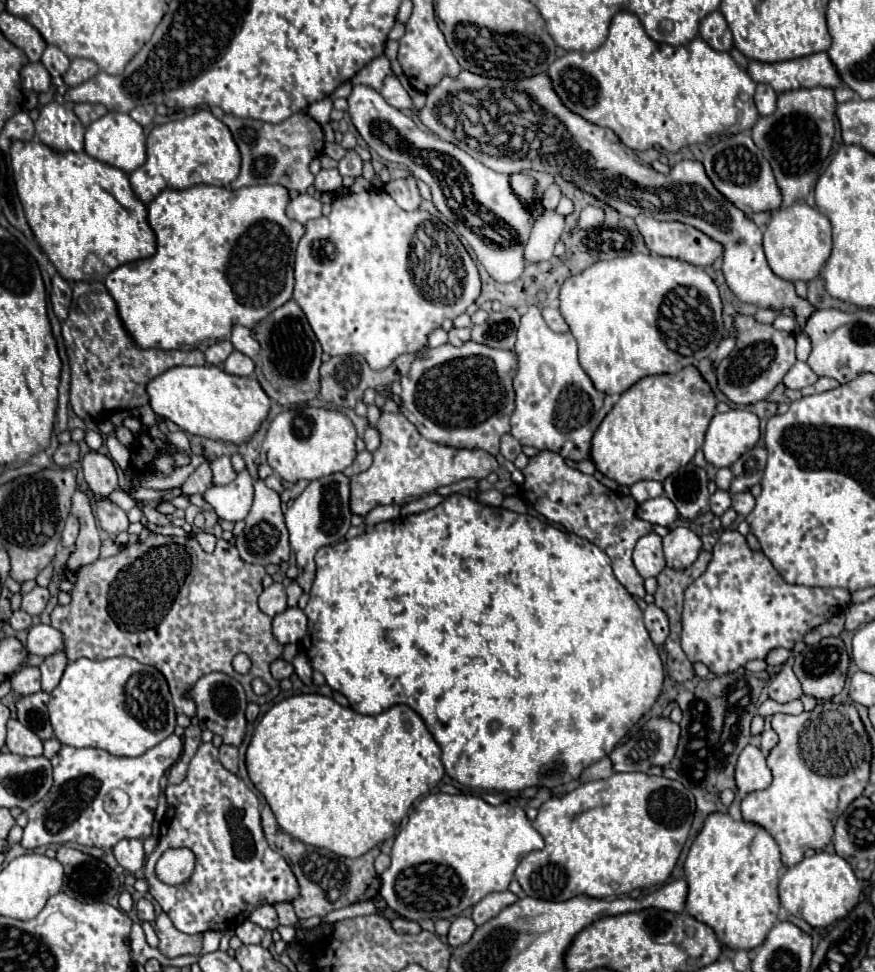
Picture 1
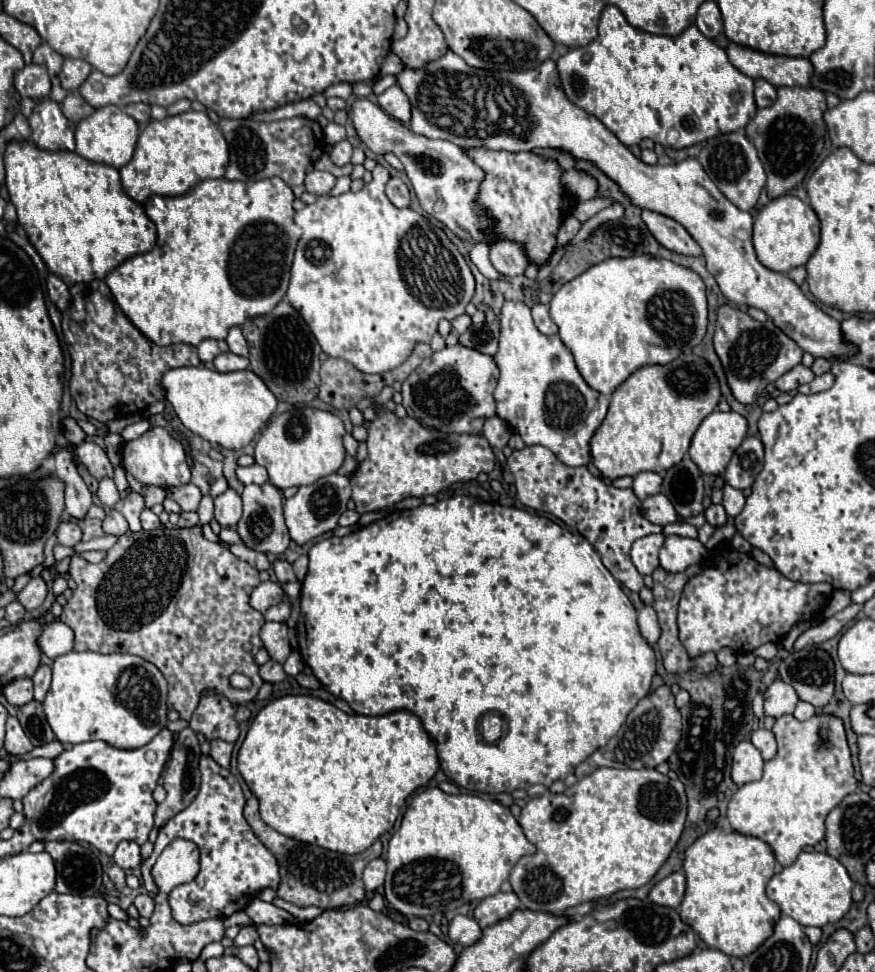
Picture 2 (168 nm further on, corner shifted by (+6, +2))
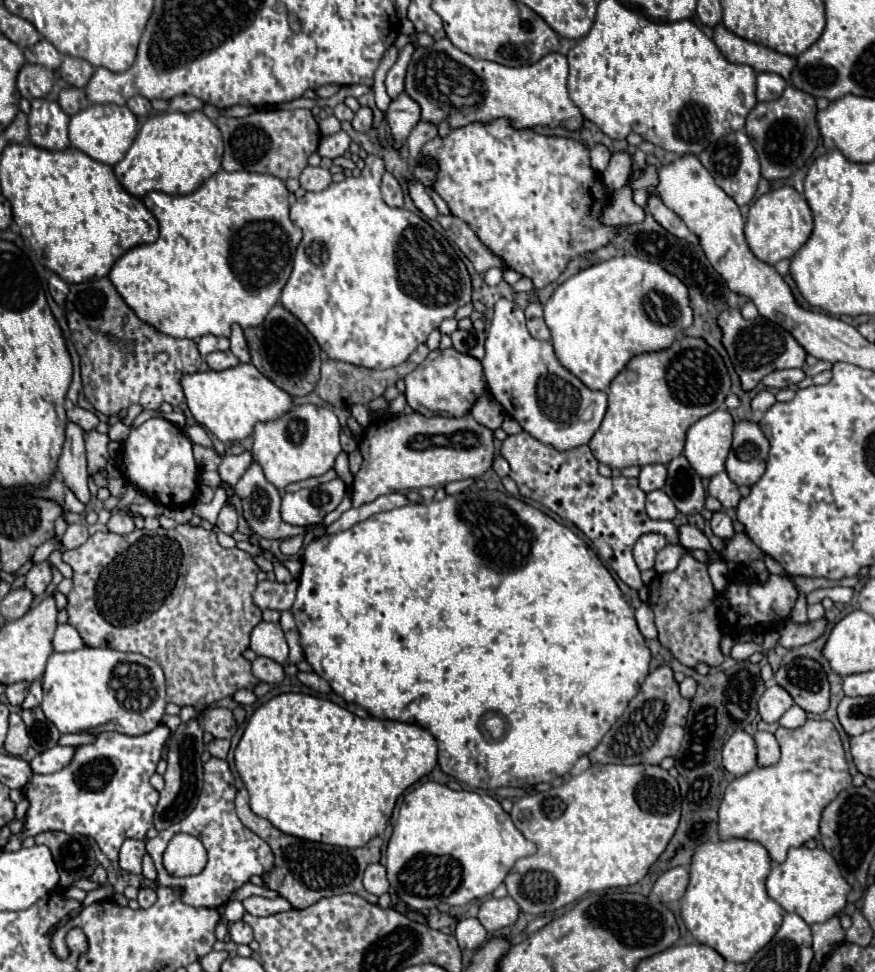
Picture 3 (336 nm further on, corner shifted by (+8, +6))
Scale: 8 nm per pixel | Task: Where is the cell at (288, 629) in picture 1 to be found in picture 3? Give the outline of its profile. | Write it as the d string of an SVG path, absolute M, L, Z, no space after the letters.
M260 622L252 630L250 648L258 652L258 656L272 658L278 664L288 662L288 644L284 640L284 632L278 622Z

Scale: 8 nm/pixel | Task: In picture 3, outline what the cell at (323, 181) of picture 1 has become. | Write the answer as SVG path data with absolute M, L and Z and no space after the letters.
M306 166L300 174L300 186L308 192L320 192L326 190L332 184L332 174L326 168L320 166Z

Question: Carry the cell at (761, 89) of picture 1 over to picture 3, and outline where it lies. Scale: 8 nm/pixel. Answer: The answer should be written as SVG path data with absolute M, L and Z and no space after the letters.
M762 72L762 74L758 74L758 78L756 78L756 98L758 98L760 102L776 100L784 88L786 88L786 80L780 78L778 74Z

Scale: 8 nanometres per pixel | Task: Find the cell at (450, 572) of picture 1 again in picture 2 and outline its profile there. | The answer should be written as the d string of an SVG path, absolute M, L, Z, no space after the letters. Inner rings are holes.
M452 496L448 500L440 500L432 506L428 504L422 504L414 510L398 510L394 514L386 514L384 518L380 518L378 522L370 524L370 526L364 526L360 530L354 530L352 534L348 536L330 536L330 538L324 538L324 540L318 540L310 552L308 552L308 558L310 558L310 568L308 568L308 574L302 582L302 592L300 592L300 622L298 622L298 636L300 636L300 652L302 652L302 658L304 662L312 668L314 676L322 682L322 686L332 692L336 698L342 698L350 704L350 708L356 712L356 714L364 714L364 716L384 716L384 714L390 714L390 712L396 712L396 710L408 710L412 714L416 714L426 732L432 734L432 738L436 740L438 744L438 758L440 758L440 768L442 772L458 786L462 788L468 788L468 790L478 790L478 792L484 792L484 794L498 794L498 792L514 792L518 788L526 790L528 786L532 784L544 784L544 786L550 786L552 782L556 780L564 780L568 774L574 772L574 768L584 762L596 748L604 746L618 730L620 726L626 722L626 716L628 712L638 704L640 698L644 698L648 692L650 692L650 684L652 684L652 676L656 672L656 666L654 666L654 652L652 648L648 646L648 642L640 636L638 632L638 624L636 624L636 610L632 606L632 602L628 600L628 596L622 592L620 584L612 578L612 574L604 568L598 552L594 550L594 546L580 534L572 534L568 528L562 528L558 526L556 522L552 522L550 518L546 516L538 516L538 514L532 514L532 512L526 512L526 510L520 510L520 508L514 508L514 506L502 506L498 502L482 502L478 498L472 498L472 496ZM486 712L496 712L504 718L506 722L506 734L494 742L494 744L488 744L482 734L480 734L480 718L486 714Z

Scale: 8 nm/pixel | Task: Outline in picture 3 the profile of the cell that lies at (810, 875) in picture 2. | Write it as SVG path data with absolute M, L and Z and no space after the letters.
M790 848L788 858L782 864L774 864L766 880L766 890L786 912L796 912L806 924L826 922L846 906L850 884L842 878L840 868L830 852L822 848Z

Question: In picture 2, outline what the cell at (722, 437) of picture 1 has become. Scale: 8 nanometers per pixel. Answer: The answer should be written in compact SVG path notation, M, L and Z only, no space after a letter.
M714 410L698 426L688 454L702 474L720 476L724 474L734 450L746 438L746 430L746 420L740 414Z

